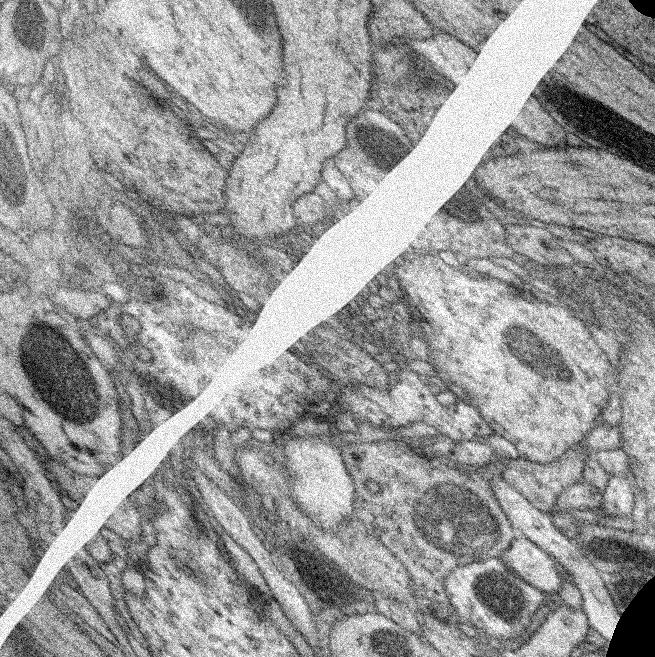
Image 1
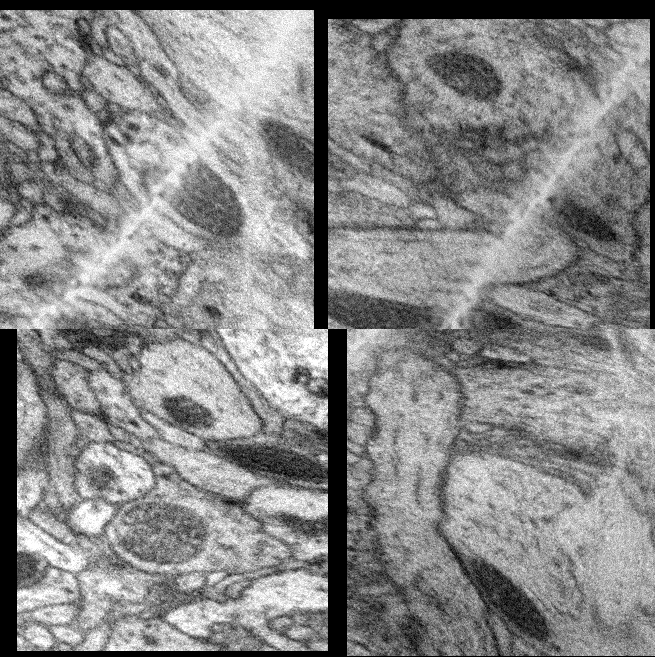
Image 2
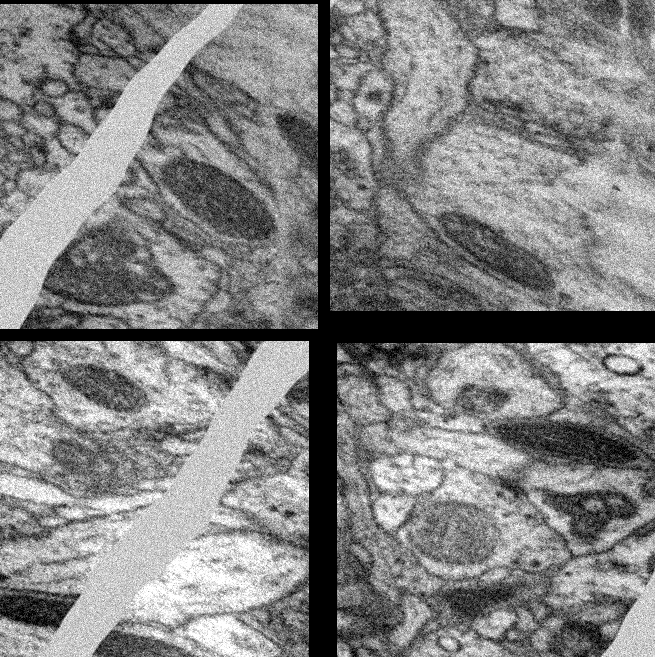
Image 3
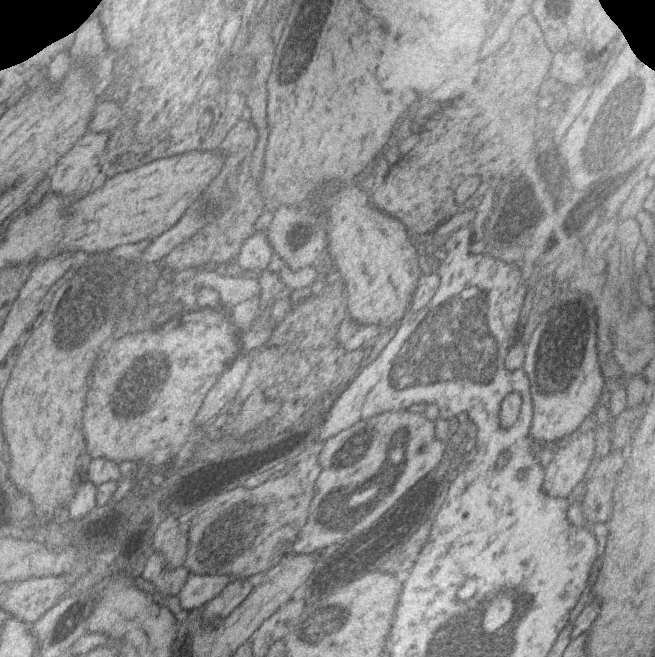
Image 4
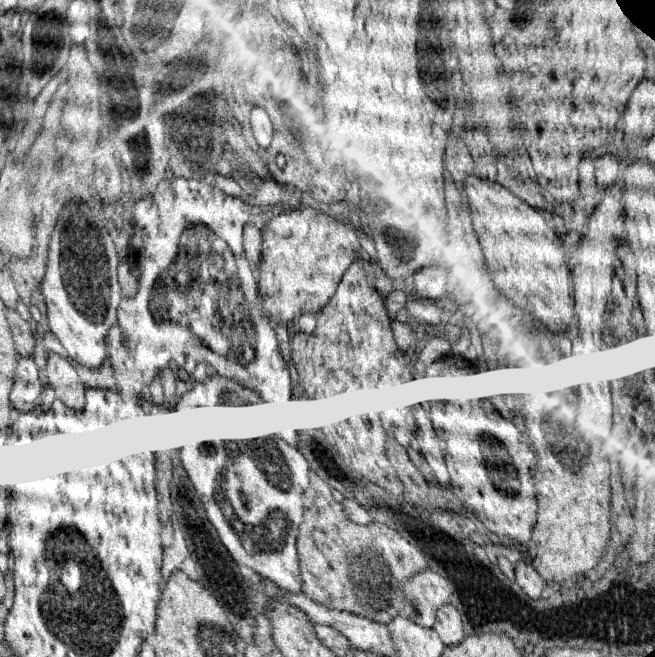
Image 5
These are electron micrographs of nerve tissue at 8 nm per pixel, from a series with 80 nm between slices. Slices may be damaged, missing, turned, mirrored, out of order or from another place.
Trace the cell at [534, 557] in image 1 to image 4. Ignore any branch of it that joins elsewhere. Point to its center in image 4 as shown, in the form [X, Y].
[195, 591]

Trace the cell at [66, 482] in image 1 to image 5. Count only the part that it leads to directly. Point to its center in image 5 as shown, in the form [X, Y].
[62, 377]

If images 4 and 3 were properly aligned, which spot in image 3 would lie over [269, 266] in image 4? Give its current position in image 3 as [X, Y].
[335, 88]

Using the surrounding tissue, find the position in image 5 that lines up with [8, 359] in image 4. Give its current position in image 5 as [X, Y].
[621, 499]

